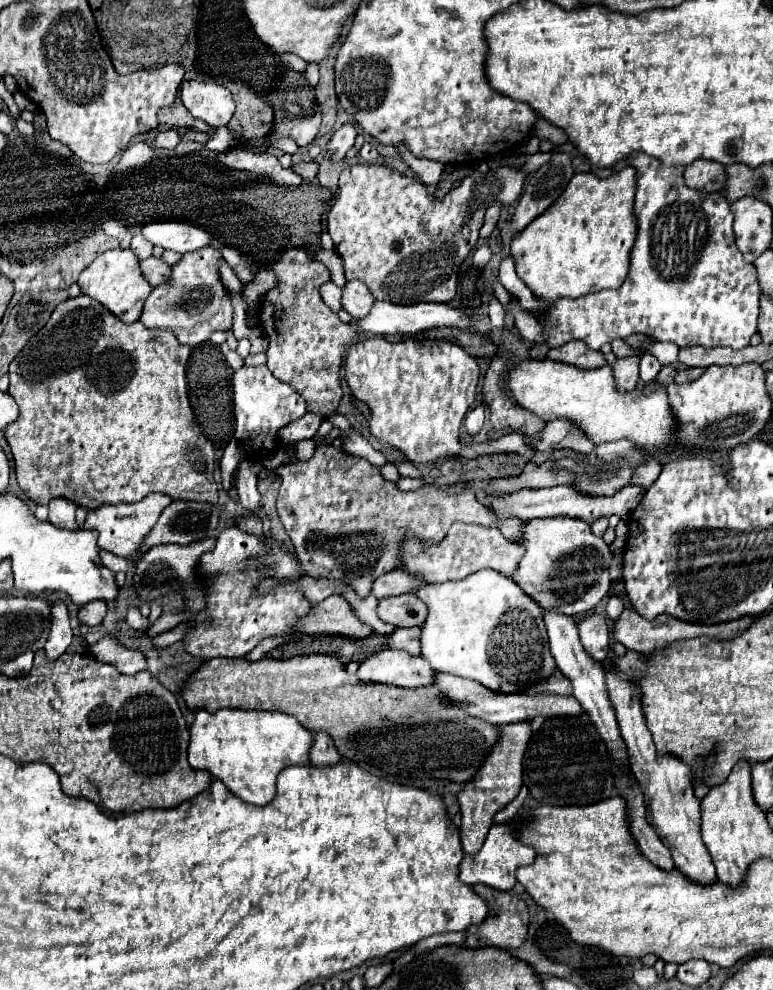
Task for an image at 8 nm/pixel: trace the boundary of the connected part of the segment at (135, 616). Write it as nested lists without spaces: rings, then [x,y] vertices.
[[[129,607],[125,621],[127,621],[129,627],[133,627],[133,629],[147,631],[147,627],[149,627],[149,619],[145,619],[145,617],[139,613],[139,607]]]

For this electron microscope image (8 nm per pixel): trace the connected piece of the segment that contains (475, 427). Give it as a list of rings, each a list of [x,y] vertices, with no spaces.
[[[481,405],[475,407],[473,411],[469,411],[469,413],[467,413],[467,419],[465,419],[467,433],[469,433],[469,435],[477,435],[477,433],[481,431],[481,427],[483,427],[483,419],[485,419],[485,411],[483,411]]]

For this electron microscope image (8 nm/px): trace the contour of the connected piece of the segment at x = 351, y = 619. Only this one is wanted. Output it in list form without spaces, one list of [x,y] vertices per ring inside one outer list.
[[[331,595],[315,605],[311,615],[299,623],[299,629],[307,635],[337,633],[349,639],[363,639],[373,633],[373,629],[355,615],[349,601],[341,595]]]

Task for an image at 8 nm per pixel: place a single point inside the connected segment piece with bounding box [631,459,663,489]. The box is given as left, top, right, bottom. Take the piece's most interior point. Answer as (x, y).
(645, 476)

